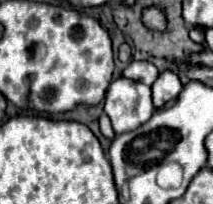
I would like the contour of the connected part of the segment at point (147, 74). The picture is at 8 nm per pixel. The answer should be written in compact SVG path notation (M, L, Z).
M131 61L123 71L123 77L141 81L145 85L153 85L153 81L159 77L159 71L151 61Z

